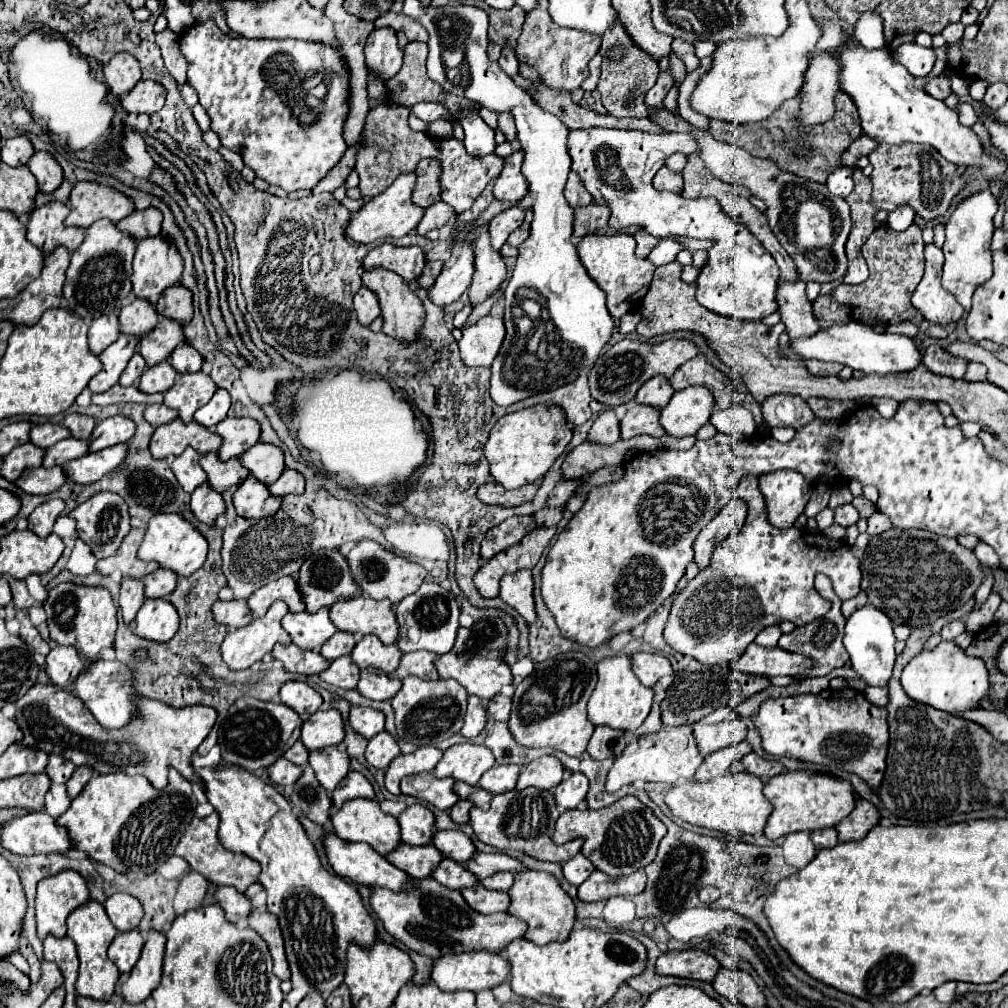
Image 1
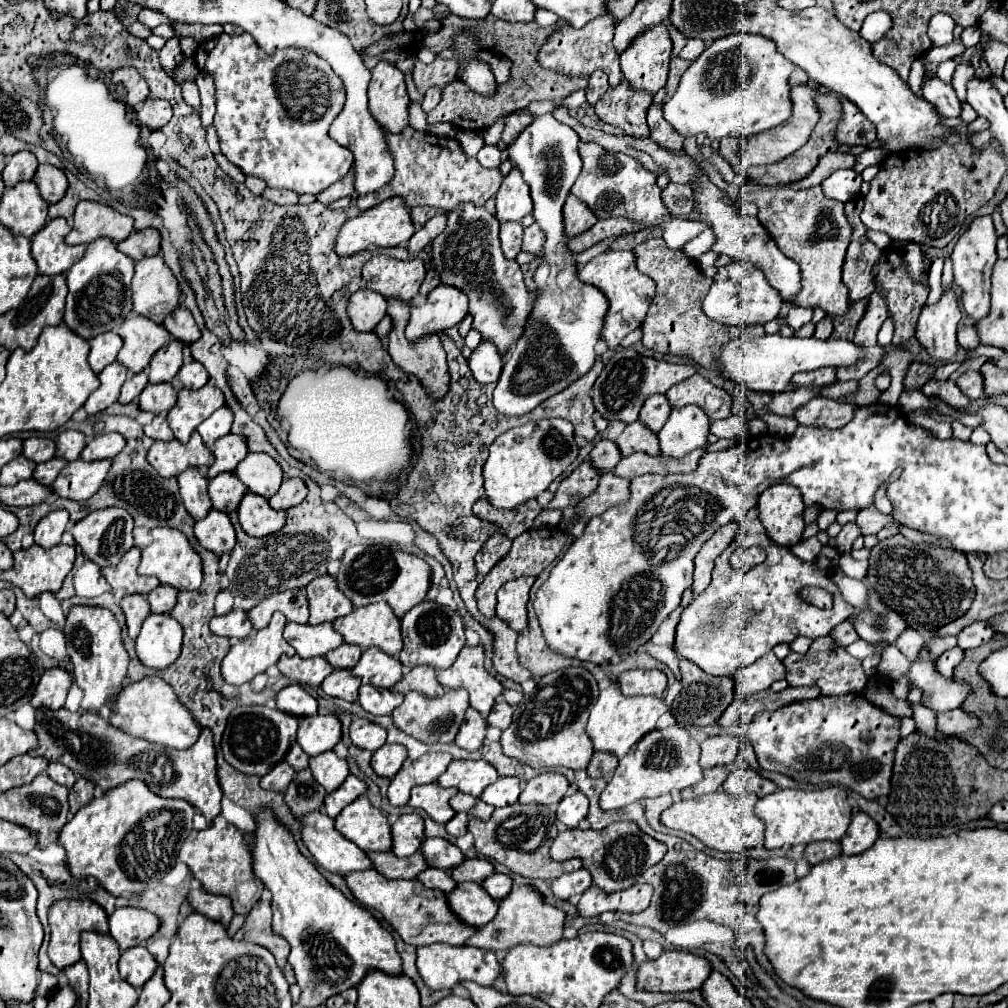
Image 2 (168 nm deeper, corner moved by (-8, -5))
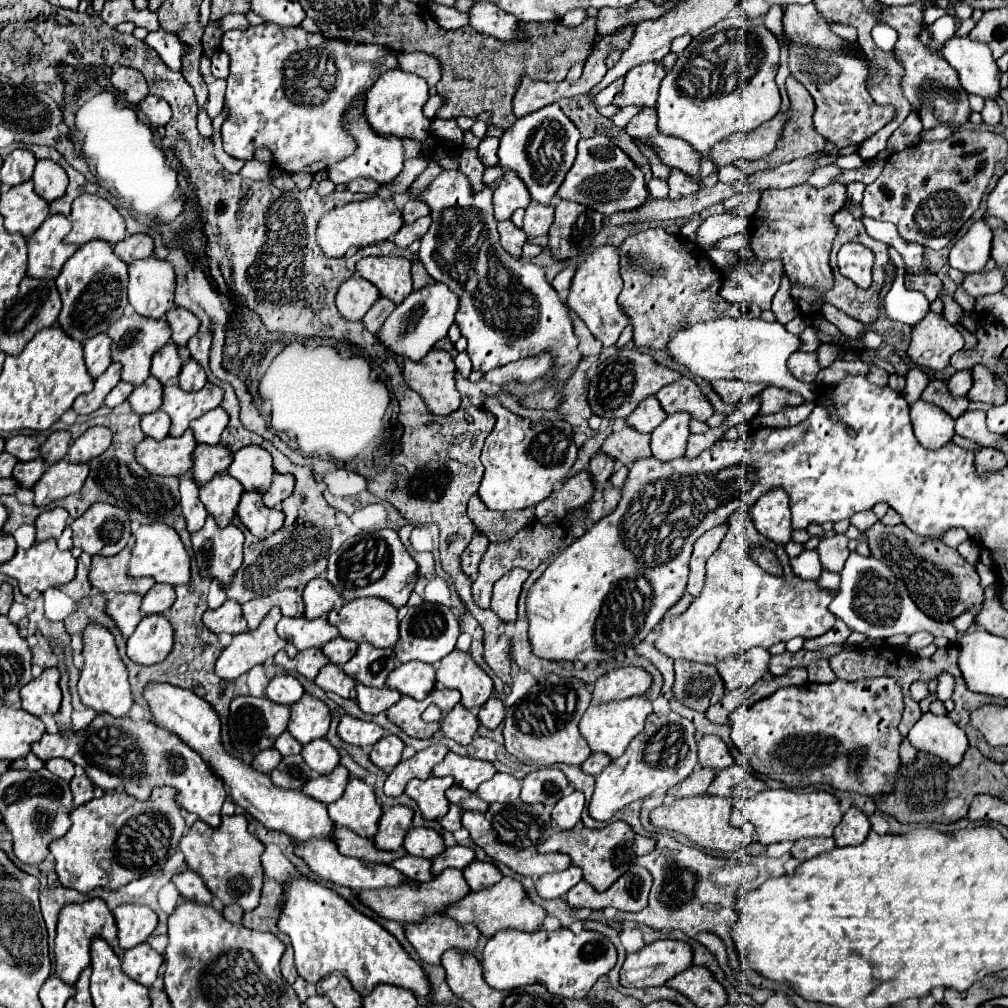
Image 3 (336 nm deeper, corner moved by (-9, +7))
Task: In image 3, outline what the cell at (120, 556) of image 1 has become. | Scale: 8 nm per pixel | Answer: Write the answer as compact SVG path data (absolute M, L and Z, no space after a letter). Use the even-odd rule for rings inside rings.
M127 546L125 550L121 550L115 556L93 556L93 564L89 570L89 580L93 584L93 588L101 590L101 592L139 592L145 594L155 580L151 576L145 578L137 578L133 580L127 574L127 566L129 566L129 552L131 548Z

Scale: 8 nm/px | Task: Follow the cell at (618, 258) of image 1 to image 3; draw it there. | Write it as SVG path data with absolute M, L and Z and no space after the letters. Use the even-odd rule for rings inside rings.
M605 244L593 250L587 260L577 268L571 292L567 296L567 306L573 308L587 324L591 334L603 342L603 346L613 346L621 334L621 330L629 324L629 318L625 316L623 308L619 306L617 298L621 294L623 280L619 276L619 252L615 246Z

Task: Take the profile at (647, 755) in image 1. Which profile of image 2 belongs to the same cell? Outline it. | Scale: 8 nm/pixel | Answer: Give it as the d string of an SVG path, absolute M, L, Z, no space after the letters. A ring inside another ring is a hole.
M682 726L648 732L648 736L644 736L644 740L640 740L640 744L636 744L636 748L632 748L632 752L628 752L628 756L618 762L618 768L614 770L612 778L600 794L600 808L604 812L620 810L632 802L644 798L658 798L670 794L672 790L684 790L700 782L702 768L698 764L698 756L698 742Z

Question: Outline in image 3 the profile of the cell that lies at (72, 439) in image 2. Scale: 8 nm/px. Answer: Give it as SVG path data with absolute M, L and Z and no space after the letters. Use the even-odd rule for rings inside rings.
M57 430L57 432L53 432L47 438L47 442L41 446L41 458L47 460L49 464L61 460L67 454L67 450L69 450L71 440L73 438L71 438L69 430Z

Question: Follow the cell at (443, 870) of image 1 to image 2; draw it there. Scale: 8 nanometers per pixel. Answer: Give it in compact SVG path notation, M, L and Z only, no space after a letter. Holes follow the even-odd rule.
M426 868L416 876L416 880L422 882L426 888L436 888L442 892L452 892L452 888L456 888L456 882L444 870L436 870L436 868Z

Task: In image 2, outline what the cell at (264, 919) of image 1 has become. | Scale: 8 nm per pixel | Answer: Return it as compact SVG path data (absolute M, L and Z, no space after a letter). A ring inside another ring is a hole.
M256 902L256 906L252 908L252 912L248 914L244 926L236 932L234 940L244 940L244 942L252 942L252 944L260 944L264 948L268 948L278 966L282 968L288 984L294 984L294 972L292 966L288 964L288 942L280 940L280 936L276 936L270 928L272 922L272 910L270 910L270 902Z

